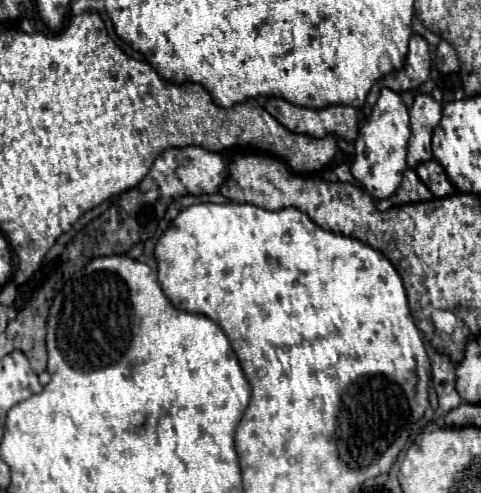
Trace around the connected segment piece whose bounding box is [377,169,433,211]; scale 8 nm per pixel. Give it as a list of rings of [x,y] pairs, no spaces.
[[[407,169],[403,173],[403,181],[399,185],[399,189],[389,197],[389,199],[383,199],[377,203],[377,209],[379,211],[387,211],[391,207],[397,207],[397,205],[407,205],[407,203],[417,203],[417,201],[429,201],[433,199],[431,191],[423,185],[423,181],[419,181],[417,173],[413,169]]]

